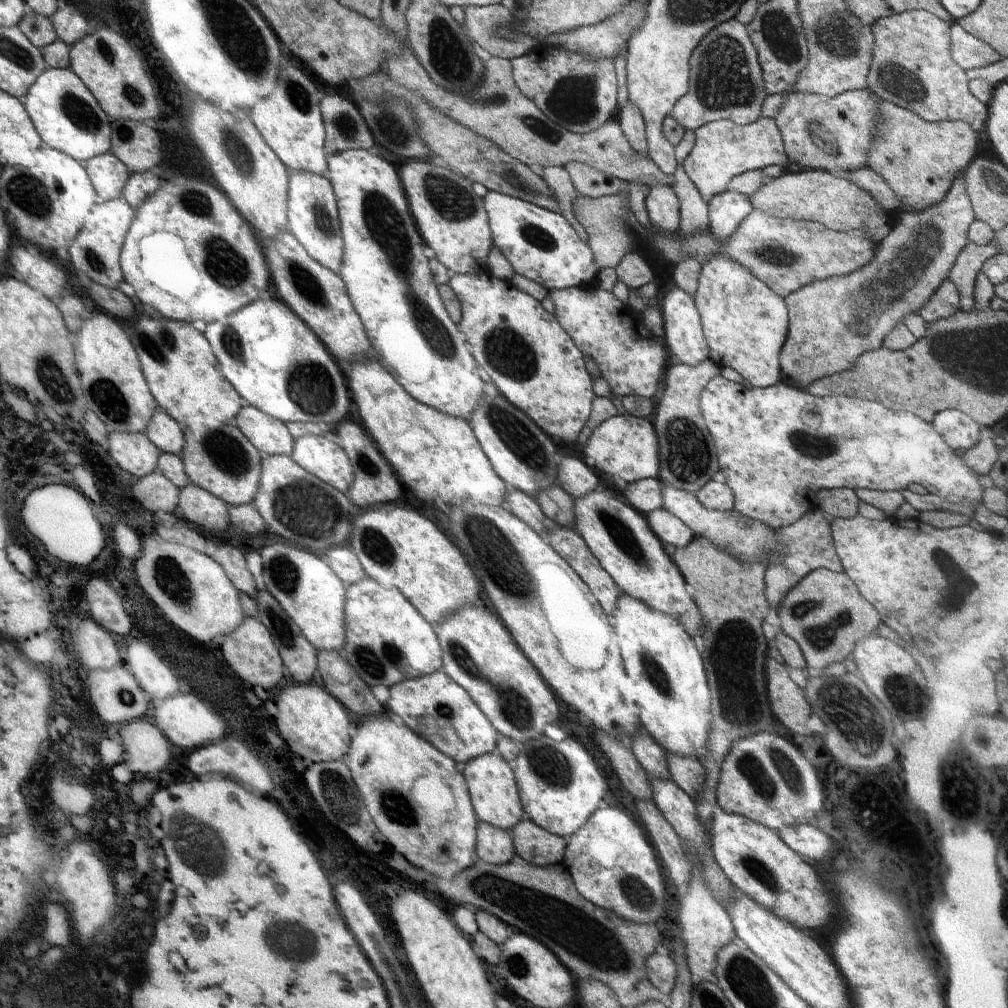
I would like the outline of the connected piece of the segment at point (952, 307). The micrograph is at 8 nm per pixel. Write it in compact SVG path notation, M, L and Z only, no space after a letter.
M948 278L943 280L936 289L936 292L928 298L925 306L918 310L918 314L927 322L942 320L948 315L956 312L960 306L960 295L958 289Z

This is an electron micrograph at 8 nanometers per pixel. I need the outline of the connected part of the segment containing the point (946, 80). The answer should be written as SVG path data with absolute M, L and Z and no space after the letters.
M907 10L900 14L882 17L871 25L874 36L872 64L868 71L869 89L876 96L918 114L922 120L929 123L938 121L968 122L976 132L984 130L988 109L987 105L976 100L968 89L968 79L963 68L952 60L950 52L951 26L948 26L939 16L934 16L925 10Z

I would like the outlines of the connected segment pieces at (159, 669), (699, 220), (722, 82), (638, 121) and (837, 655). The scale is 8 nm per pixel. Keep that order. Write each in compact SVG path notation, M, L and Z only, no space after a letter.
M134 640L126 648L126 664L130 664L132 676L152 698L166 698L178 692L178 682L168 666L148 648Z
M678 163L674 175L674 182L671 186L672 190L679 198L680 204L680 228L678 230L681 234L694 234L696 230L704 230L709 228L709 210L707 202L700 196L698 189L682 163Z
M735 18L726 20L700 40L689 60L688 86L688 92L663 120L662 134L674 147L680 144L687 130L695 131L709 122L728 119L737 125L747 125L762 117L762 102L767 94L746 26Z
M626 102L617 114L620 128L630 144L630 148L638 154L648 155L647 138L645 135L644 120L642 120L642 114L640 110L632 104L632 102Z
M825 568L813 570L805 576L780 602L780 606L776 612L780 618L780 630L795 640L802 651L807 667L814 670L824 670L834 662L842 662L846 658L851 658L852 648L856 646L856 638L870 634L872 630L876 630L876 626L880 624L878 620L878 612L872 608L872 604L858 592L856 584L846 576L846 573L832 572Z

